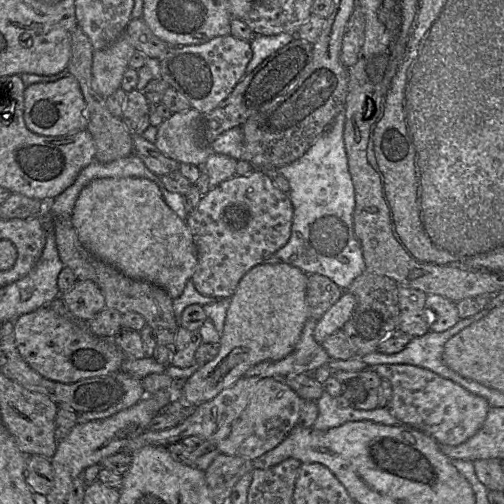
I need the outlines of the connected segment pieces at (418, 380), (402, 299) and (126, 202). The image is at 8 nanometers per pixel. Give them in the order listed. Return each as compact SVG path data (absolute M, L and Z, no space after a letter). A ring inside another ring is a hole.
M378 364L369 366L392 385L389 412L401 423L432 436L440 445L457 446L482 427L489 408L488 401L466 390L450 379L426 368L409 364Z
M399 286L398 293L400 316L397 330L413 338L428 333L436 315L426 307L427 294L404 286Z
M97 178L79 193L71 215L81 244L97 259L133 280L160 286L175 299L179 297L198 263L193 235L186 223L165 202L159 186L146 178Z

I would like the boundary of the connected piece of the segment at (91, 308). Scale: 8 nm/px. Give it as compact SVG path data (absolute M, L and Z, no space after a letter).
M76 280L68 292L59 296L63 299L70 312L86 323L106 307L102 291L91 280Z

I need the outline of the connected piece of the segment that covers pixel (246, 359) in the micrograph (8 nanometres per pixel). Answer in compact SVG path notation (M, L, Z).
M284 262L275 264L261 263L249 270L238 284L230 298L224 330L220 337L220 349L212 360L200 365L198 370L186 381L178 401L187 408L195 408L215 398L221 391L232 386L245 373L258 363L277 361L288 356L296 347L305 323L309 320L306 303L308 274L300 268Z

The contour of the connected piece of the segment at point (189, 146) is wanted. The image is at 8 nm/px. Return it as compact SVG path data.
M195 109L174 113L158 127L155 142L158 150L167 157L202 167L212 154L211 145L202 138L203 114Z

